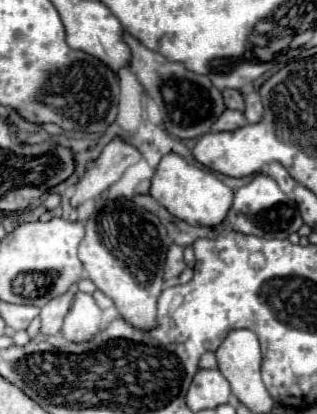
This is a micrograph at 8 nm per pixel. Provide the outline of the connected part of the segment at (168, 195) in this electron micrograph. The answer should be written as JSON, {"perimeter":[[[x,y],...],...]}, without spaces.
{"perimeter":[[[169,153],[161,159],[153,181],[151,181],[151,197],[159,201],[169,213],[189,225],[203,225],[203,227],[217,227],[227,219],[229,209],[233,207],[233,189],[221,183],[215,175],[195,165],[189,165],[183,157]]]}

